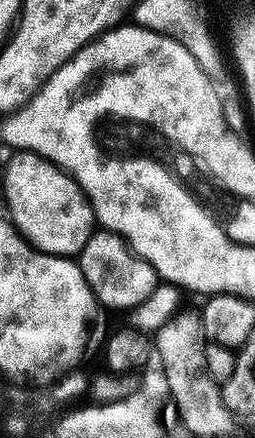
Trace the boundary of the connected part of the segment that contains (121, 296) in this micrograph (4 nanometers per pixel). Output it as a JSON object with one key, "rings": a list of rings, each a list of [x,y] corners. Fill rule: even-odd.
{"rings":[[[93,231],[76,261],[81,267],[87,286],[93,292],[94,301],[98,305],[106,304],[109,308],[132,310],[139,306],[139,302],[143,302],[143,298],[147,298],[147,294],[151,294],[151,290],[155,290],[159,283],[155,269],[137,255],[122,236],[114,232]]]}

